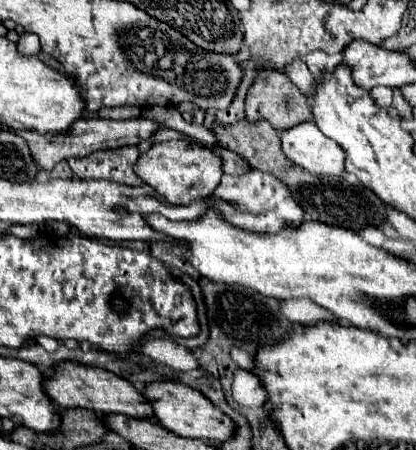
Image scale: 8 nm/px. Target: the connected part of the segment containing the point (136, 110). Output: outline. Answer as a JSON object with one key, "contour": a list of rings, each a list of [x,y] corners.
{"contour":[[[121,106],[121,107],[113,107],[113,108],[102,108],[98,111],[98,116],[103,119],[111,119],[111,120],[123,120],[130,119],[131,117],[139,117],[141,114],[141,108],[137,106]]]}

